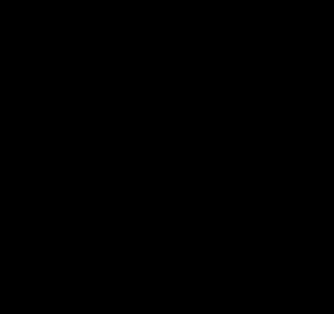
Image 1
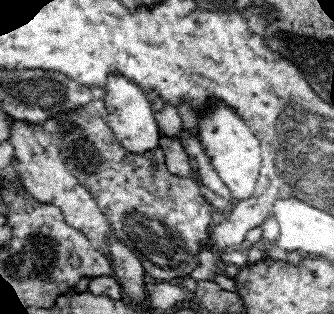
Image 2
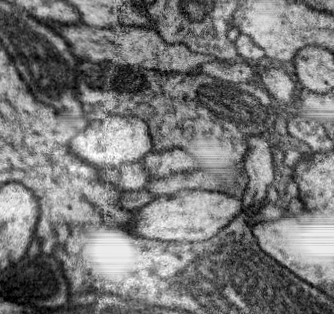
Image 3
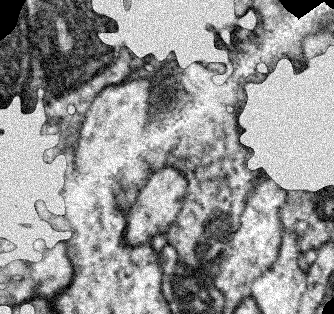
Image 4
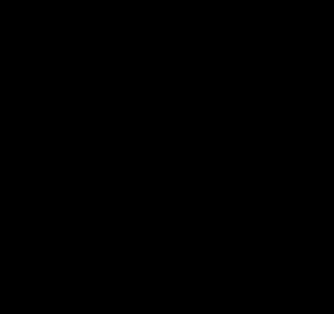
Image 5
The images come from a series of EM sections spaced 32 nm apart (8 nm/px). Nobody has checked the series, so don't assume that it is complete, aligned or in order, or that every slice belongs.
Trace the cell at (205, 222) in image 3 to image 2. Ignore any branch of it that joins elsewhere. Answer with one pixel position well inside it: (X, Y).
(229, 141)

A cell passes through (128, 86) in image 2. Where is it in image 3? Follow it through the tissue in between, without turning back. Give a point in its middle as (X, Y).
(100, 144)

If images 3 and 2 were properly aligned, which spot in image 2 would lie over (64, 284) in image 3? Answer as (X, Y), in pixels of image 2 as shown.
(229, 10)

